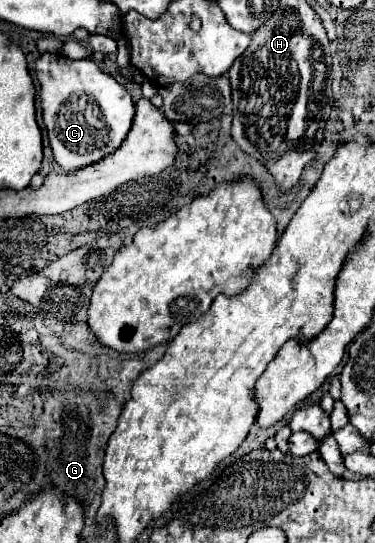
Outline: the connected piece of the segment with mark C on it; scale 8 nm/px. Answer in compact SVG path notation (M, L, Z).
M43 53L35 61L35 75L41 85L39 95L49 145L53 149L55 161L65 171L91 165L121 145L125 133L129 133L135 105L127 89L111 75L103 73L95 61L73 61L65 55Z

